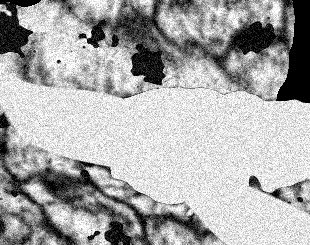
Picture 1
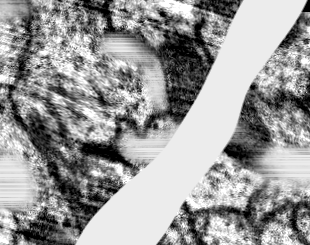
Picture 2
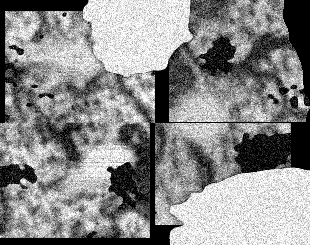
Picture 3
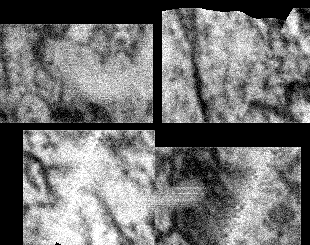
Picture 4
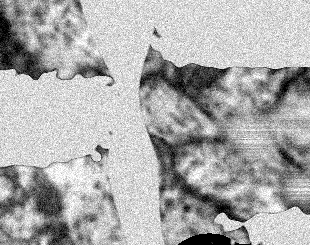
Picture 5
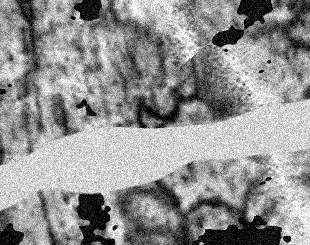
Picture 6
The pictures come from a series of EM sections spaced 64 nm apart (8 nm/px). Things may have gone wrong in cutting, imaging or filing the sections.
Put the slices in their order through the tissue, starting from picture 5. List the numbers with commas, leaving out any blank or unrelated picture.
5, 4, 1, 2, 6, 3

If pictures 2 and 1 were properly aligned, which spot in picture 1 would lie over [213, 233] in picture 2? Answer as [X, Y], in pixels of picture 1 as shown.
[164, 244]

